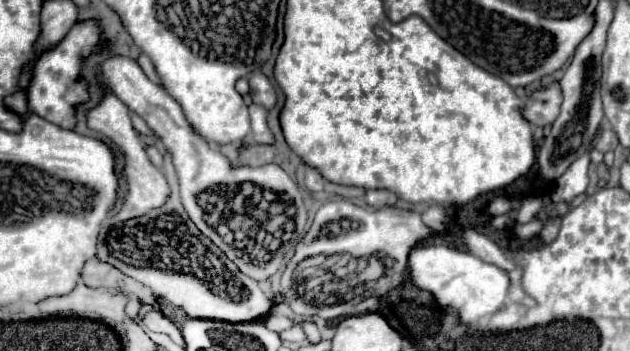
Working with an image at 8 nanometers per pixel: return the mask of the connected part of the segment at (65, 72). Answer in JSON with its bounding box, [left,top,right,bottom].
[29,20,99,130]

